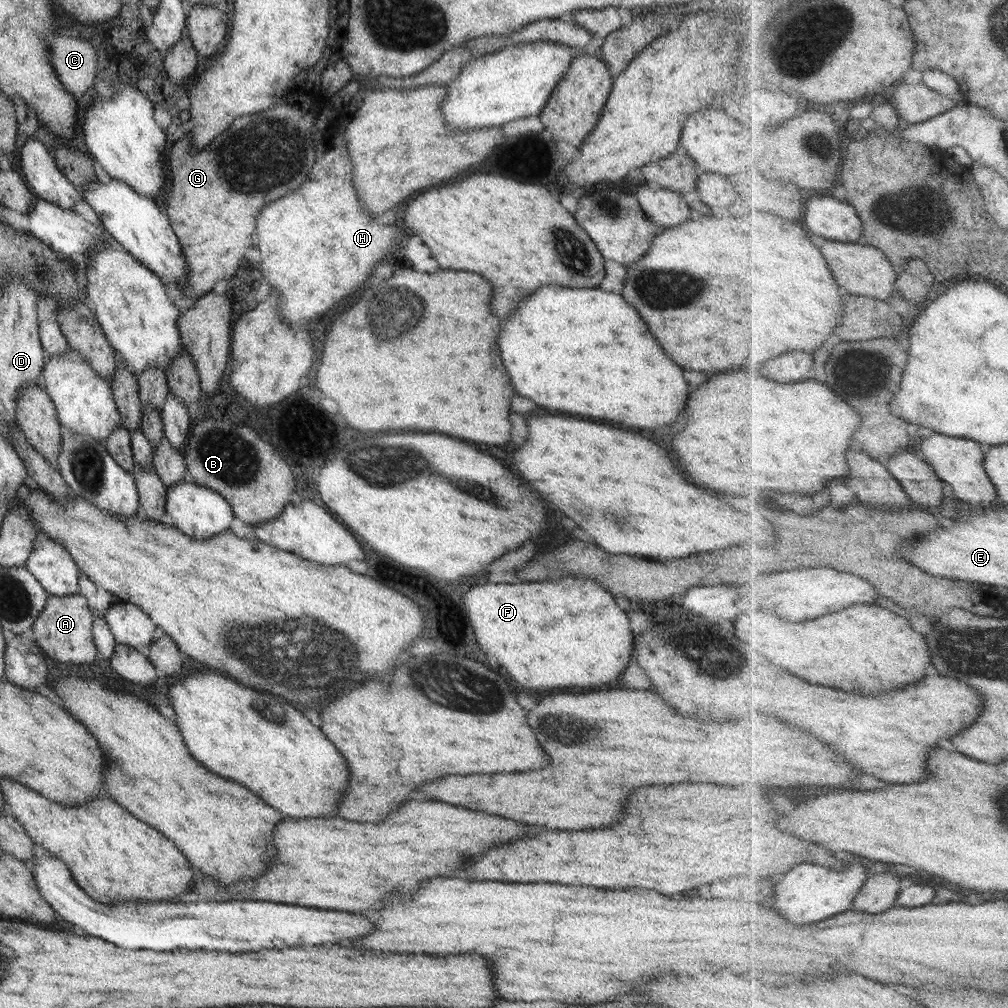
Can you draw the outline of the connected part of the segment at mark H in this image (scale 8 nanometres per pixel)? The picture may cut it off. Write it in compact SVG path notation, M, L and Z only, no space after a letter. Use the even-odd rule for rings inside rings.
M340 138L322 156L317 154L316 164L310 170L304 186L268 204L256 220L255 247L261 253L258 269L272 286L271 290L280 295L280 314L284 316L286 324L298 324L314 318L326 308L334 306L338 300L356 292L366 276L370 276L372 266L380 262L400 238L396 228L382 226L360 206L360 200L356 196L358 190L352 182L352 160L344 146L346 142Z

